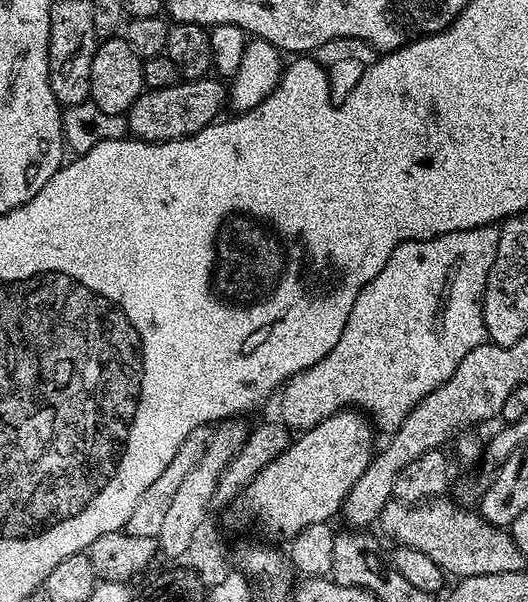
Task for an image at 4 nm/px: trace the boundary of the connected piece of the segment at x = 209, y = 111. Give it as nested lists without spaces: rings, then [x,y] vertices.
[[[221,79],[186,80],[171,88],[152,88],[143,91],[124,117],[130,127],[129,135],[136,140],[146,140],[150,144],[163,144],[173,140],[183,140],[219,119],[218,111],[228,96],[228,88]]]

